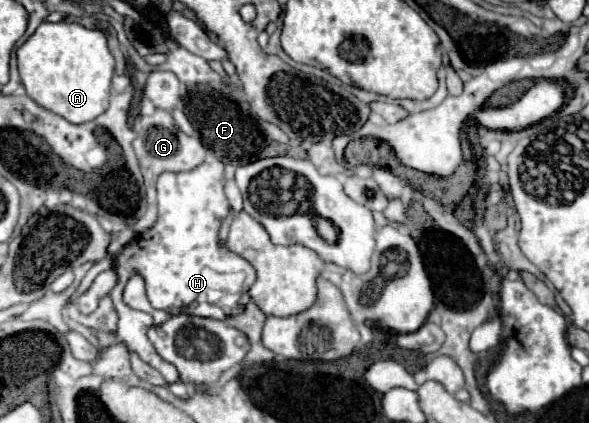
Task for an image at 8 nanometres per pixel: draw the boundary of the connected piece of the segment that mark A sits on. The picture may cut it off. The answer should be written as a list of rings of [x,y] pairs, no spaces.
[[[42,22],[16,50],[16,58],[26,94],[38,106],[74,124],[90,122],[108,108],[114,58],[106,46],[104,32],[88,30],[82,24]]]

